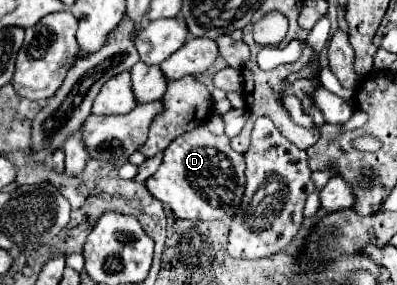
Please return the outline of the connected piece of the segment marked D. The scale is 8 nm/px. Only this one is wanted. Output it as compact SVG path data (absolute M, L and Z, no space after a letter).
M199 125L189 133L177 137L163 153L163 163L151 175L145 185L149 187L151 195L157 197L163 205L169 205L177 219L189 221L221 221L231 219L237 209L241 207L241 199L245 193L245 157L231 149L227 135L211 135L207 125Z

